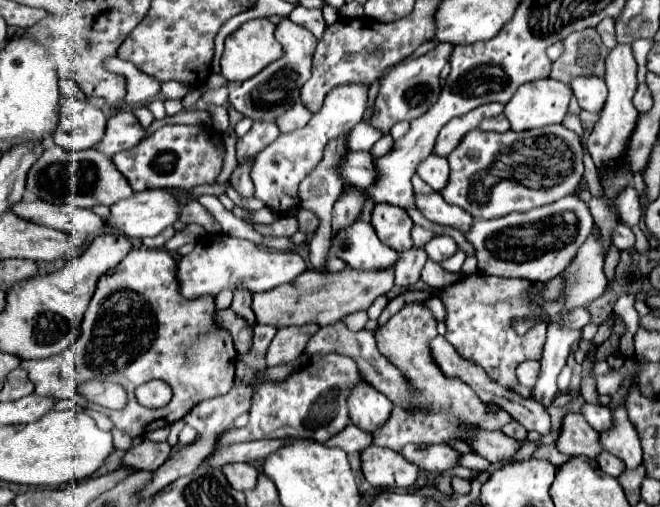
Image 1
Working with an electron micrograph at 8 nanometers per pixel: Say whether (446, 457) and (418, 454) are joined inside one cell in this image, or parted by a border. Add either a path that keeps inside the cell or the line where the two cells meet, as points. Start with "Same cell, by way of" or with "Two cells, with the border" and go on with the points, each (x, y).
Same cell, by way of (430, 460)

